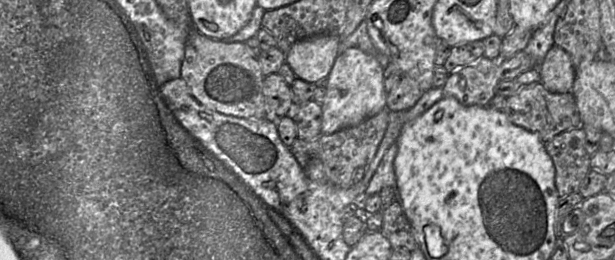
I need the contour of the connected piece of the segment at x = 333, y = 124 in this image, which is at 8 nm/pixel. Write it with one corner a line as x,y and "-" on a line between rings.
358,48
339,54
326,78
326,95
322,107
321,133
332,134
343,128
360,124
365,119
386,109
383,68
376,56

